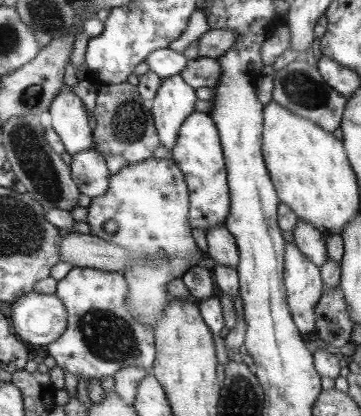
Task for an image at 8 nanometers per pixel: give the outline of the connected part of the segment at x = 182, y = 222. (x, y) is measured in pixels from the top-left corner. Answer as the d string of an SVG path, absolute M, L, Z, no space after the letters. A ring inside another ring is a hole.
M152 157L121 168L110 178L106 193L91 201L86 221L92 228L90 235L132 252L122 273L129 285L126 303L138 322L156 328L171 299L166 284L181 279L190 266L200 262L200 255L194 255L198 249L192 239L192 227L188 225L185 175L172 159ZM110 220L118 224L114 235L104 230L104 224Z

